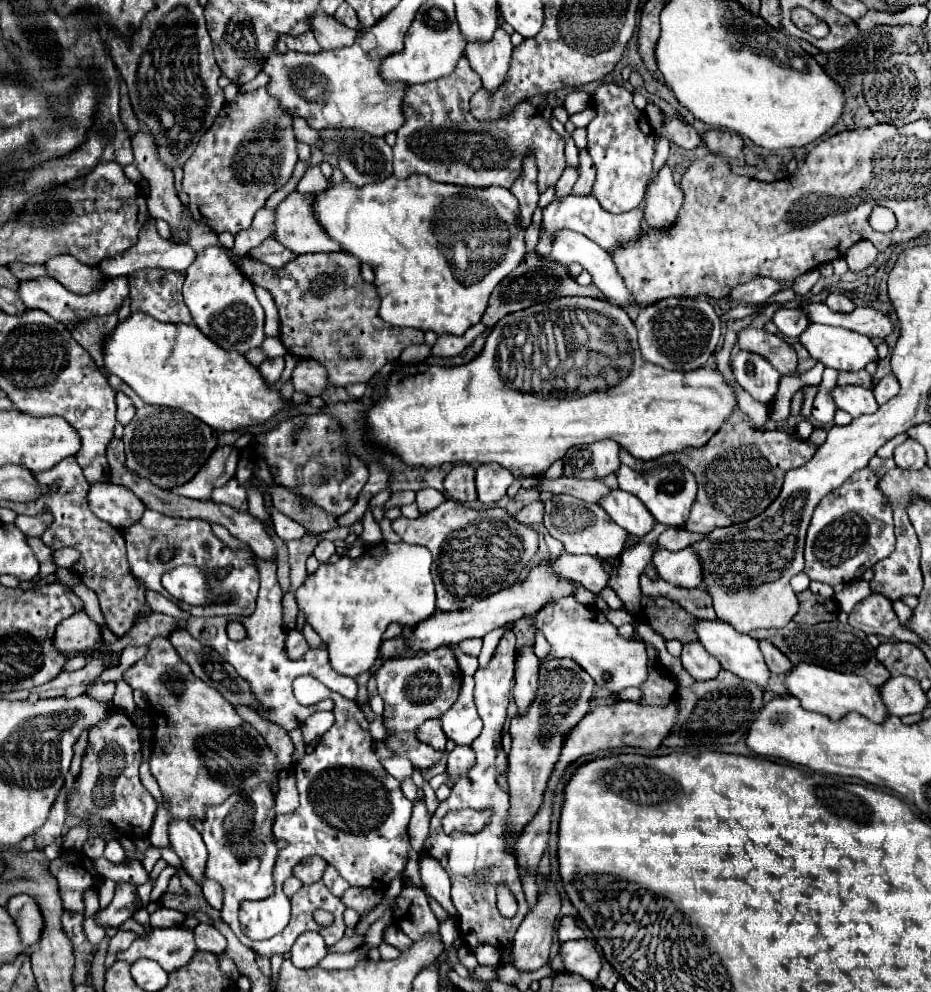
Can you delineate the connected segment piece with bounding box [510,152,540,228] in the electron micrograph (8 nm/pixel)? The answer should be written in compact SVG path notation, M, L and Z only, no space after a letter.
M530 152L522 160L522 172L512 184L510 192L518 198L520 202L520 214L522 214L522 226L528 228L532 222L532 214L538 206L538 168L536 168L536 156Z

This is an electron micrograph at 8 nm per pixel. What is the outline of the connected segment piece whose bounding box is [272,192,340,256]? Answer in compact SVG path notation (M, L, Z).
M292 192L290 196L286 196L274 210L274 232L272 238L276 238L284 248L288 248L290 252L298 254L306 254L306 252L336 252L340 250L336 246L336 242L332 242L324 230L320 230L320 224L312 218L312 196L310 194L300 194L300 192Z

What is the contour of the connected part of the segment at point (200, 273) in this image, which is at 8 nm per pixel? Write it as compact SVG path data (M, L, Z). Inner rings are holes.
M220 248L204 250L204 254L198 254L192 266L186 270L184 304L188 306L192 314L192 322L202 330L202 334L206 334L210 340L214 340L224 350L246 354L250 348L258 348L264 340L264 310L254 294L254 284L234 266L234 262Z

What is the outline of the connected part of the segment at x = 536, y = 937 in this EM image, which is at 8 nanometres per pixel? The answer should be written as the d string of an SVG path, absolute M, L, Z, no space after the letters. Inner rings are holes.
M548 882L548 892L544 896L538 896L536 908L532 908L524 922L520 924L510 956L512 966L520 972L534 972L542 968L548 962L550 954L550 942L554 936L554 920L560 912L560 896L554 890L554 886Z

